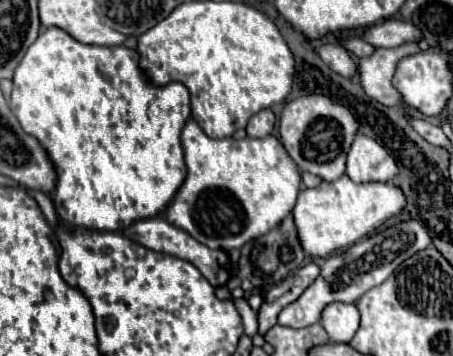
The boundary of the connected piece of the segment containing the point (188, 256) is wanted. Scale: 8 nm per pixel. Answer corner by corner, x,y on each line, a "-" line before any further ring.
161,215
137,221
135,225
131,225
131,229
125,229
123,235
131,237
133,241
139,241
147,249
153,249
153,251
159,251
159,253
169,253
173,257
179,257
179,259
185,259
185,261
193,263
203,273
203,277
207,277
207,281
213,287
223,287
231,277
231,261
229,261
229,255
223,249
209,249
207,245
193,239
187,231
169,225

